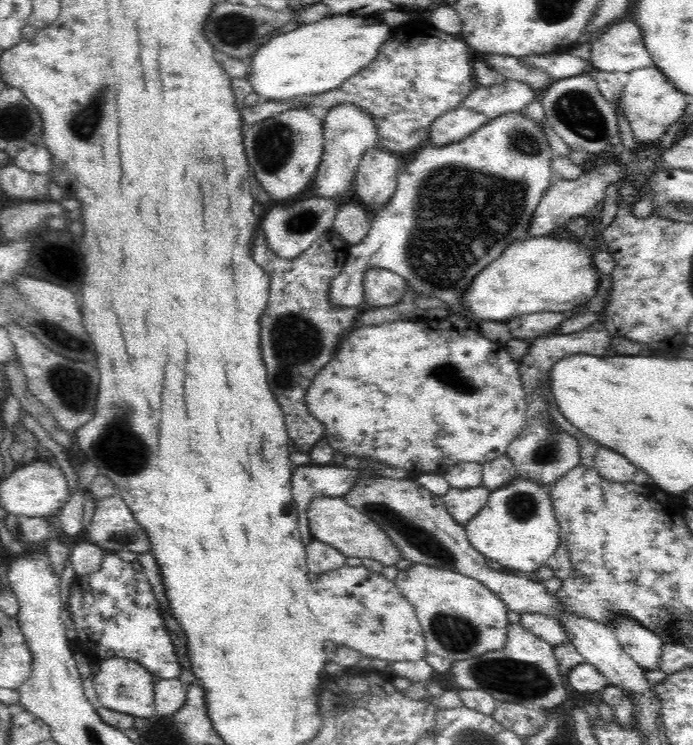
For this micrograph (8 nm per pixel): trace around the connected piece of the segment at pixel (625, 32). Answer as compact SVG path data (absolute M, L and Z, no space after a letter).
M629 17L610 24L591 44L592 66L604 72L624 73L652 66L654 61L642 37L640 27Z

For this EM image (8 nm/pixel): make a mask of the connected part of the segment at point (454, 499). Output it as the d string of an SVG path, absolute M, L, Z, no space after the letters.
M478 486L478 488L468 488L468 490L456 490L450 488L443 496L448 512L454 520L464 525L474 518L475 514L487 503L491 494L488 488Z

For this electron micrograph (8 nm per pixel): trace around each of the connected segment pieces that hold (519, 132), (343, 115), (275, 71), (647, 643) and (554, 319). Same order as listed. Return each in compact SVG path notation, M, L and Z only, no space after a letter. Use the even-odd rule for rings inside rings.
M514 111L489 119L484 126L478 127L478 130L475 130L470 136L463 138L460 142L448 144L446 146L424 144L418 149L418 155L414 160L412 160L410 164L404 164L403 168L399 171L396 192L392 194L392 198L386 202L383 210L372 215L372 226L370 232L368 232L368 236L366 236L366 238L358 245L349 246L347 259L344 263L344 268L342 268L342 274L338 274L338 277L334 278L331 283L330 292L328 292L330 303L342 307L346 311L356 312L358 306L364 301L363 277L370 269L386 269L404 278L407 286L414 290L416 294L426 296L426 298L438 298L438 300L442 300L444 304L448 304L452 310L470 314L470 312L466 310L466 306L462 304L462 294L470 288L474 276L476 276L482 268L486 268L494 258L498 258L498 256L502 254L502 250L504 250L510 242L514 242L514 240L526 240L526 238L528 238L526 230L530 228L530 226L528 226L528 224L532 222L530 218L534 216L534 211L540 206L540 200L542 200L542 196L545 195L544 192L549 188L550 175L552 171L554 171L550 167L550 163L554 157L552 149L550 148L550 143L548 143L548 139L546 139L544 129L542 129L536 121L524 117L524 113L521 111ZM476 242L482 242L482 246L484 246L484 248L480 246L480 252L474 252L474 250L472 250L472 246L474 246Z
M338 103L327 110L323 119L324 152L313 176L314 193L318 197L347 200L351 197L355 170L366 150L377 147L376 123L368 111L352 104Z
M336 15L336 16L326 16L323 19L320 19L316 22L312 22L312 24L307 23L304 26L295 26L292 30L288 30L288 32L279 34L278 36L274 36L271 38L266 44L262 45L262 48L255 52L248 62L248 66L250 66L250 72L248 72L246 78L250 81L254 92L256 92L259 96L266 96L268 100L290 100L290 98L294 98L296 96L304 96L308 94L320 94L322 92L328 92L328 90L334 90L334 88L338 88L346 80L346 78L350 78L350 76L354 76L354 74L358 74L362 68L366 68L376 56L378 56L378 52L380 52L380 48L384 46L384 42L388 40L388 36L390 36L390 32L392 32L392 28L388 26L388 24L384 24L384 22L380 22L380 18L378 16L358 16L358 18L354 18L354 15Z
M617 615L611 627L622 645L638 666L647 670L659 670L664 643L662 639L643 624L626 615Z
M540 312L540 314L524 314L518 318L508 319L508 328L514 339L529 341L540 337L546 331L553 331L562 324L562 314Z

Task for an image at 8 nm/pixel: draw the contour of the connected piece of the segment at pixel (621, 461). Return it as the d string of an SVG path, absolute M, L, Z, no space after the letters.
M600 446L595 454L593 469L598 471L602 478L621 483L632 481L636 468L624 455L612 449Z

